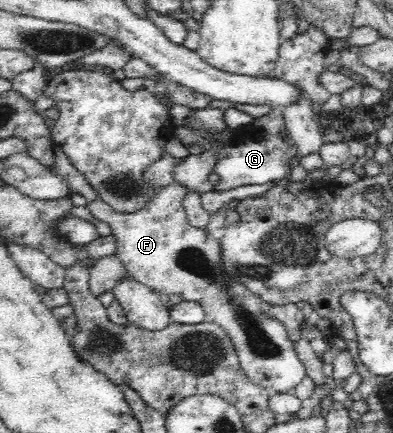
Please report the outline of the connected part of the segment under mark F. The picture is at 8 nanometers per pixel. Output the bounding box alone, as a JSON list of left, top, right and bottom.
[86,182,306,392]

